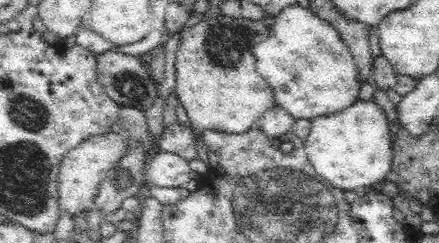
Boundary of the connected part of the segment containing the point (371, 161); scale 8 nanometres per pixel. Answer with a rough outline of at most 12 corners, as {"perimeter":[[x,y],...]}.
{"perimeter":[[372,100],[310,119],[314,170],[354,190],[387,178],[393,142]]}

